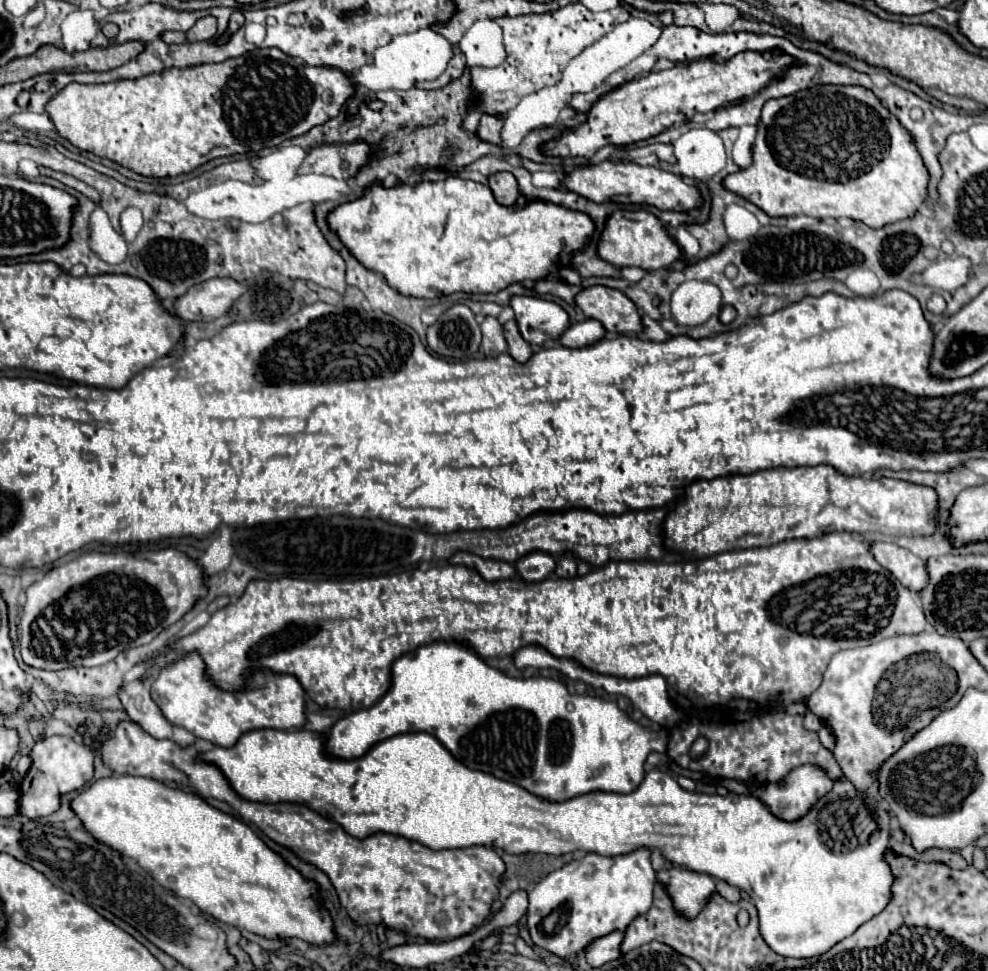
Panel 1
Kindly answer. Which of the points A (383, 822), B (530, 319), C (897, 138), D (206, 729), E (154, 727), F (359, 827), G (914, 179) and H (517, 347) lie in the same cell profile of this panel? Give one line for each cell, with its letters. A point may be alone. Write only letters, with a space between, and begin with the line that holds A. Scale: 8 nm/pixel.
A F
B
C G
D
E
H

